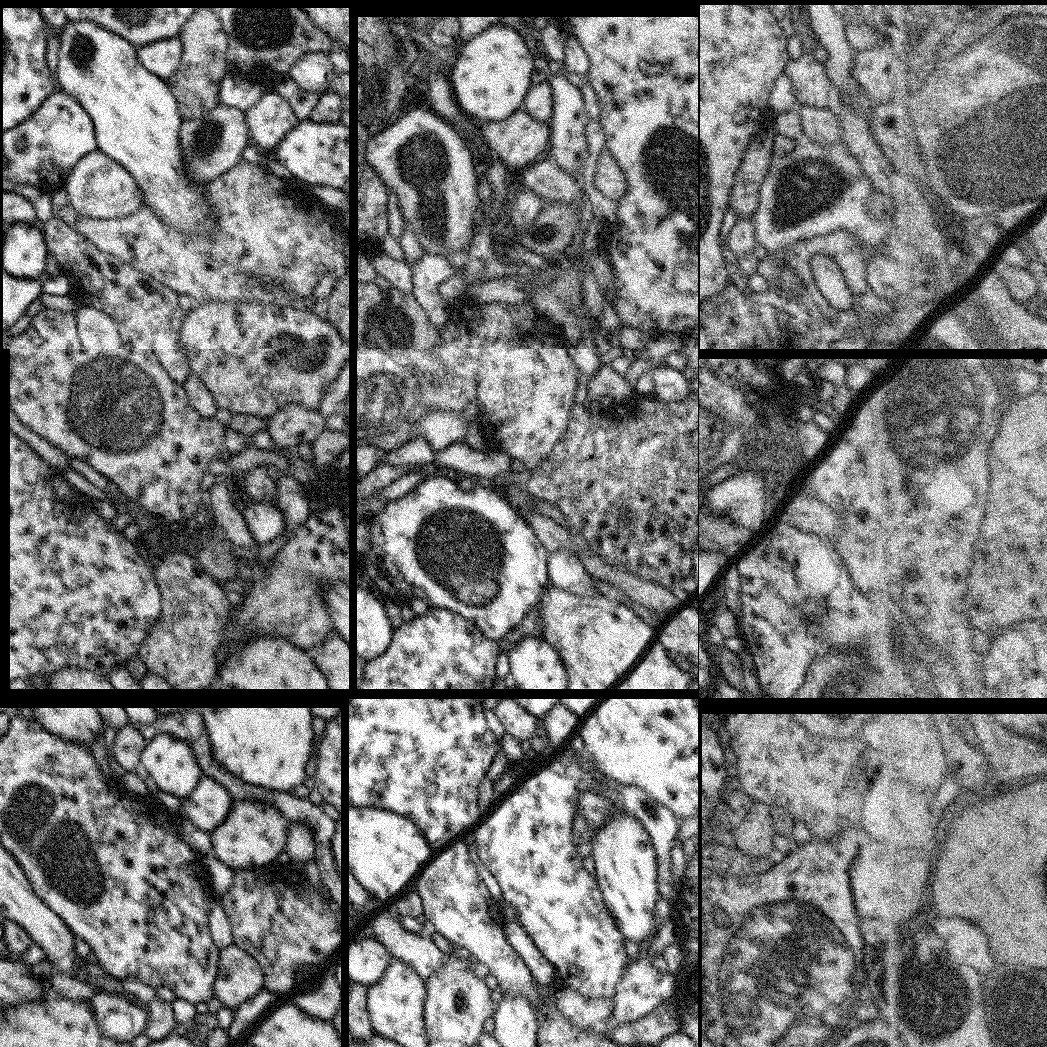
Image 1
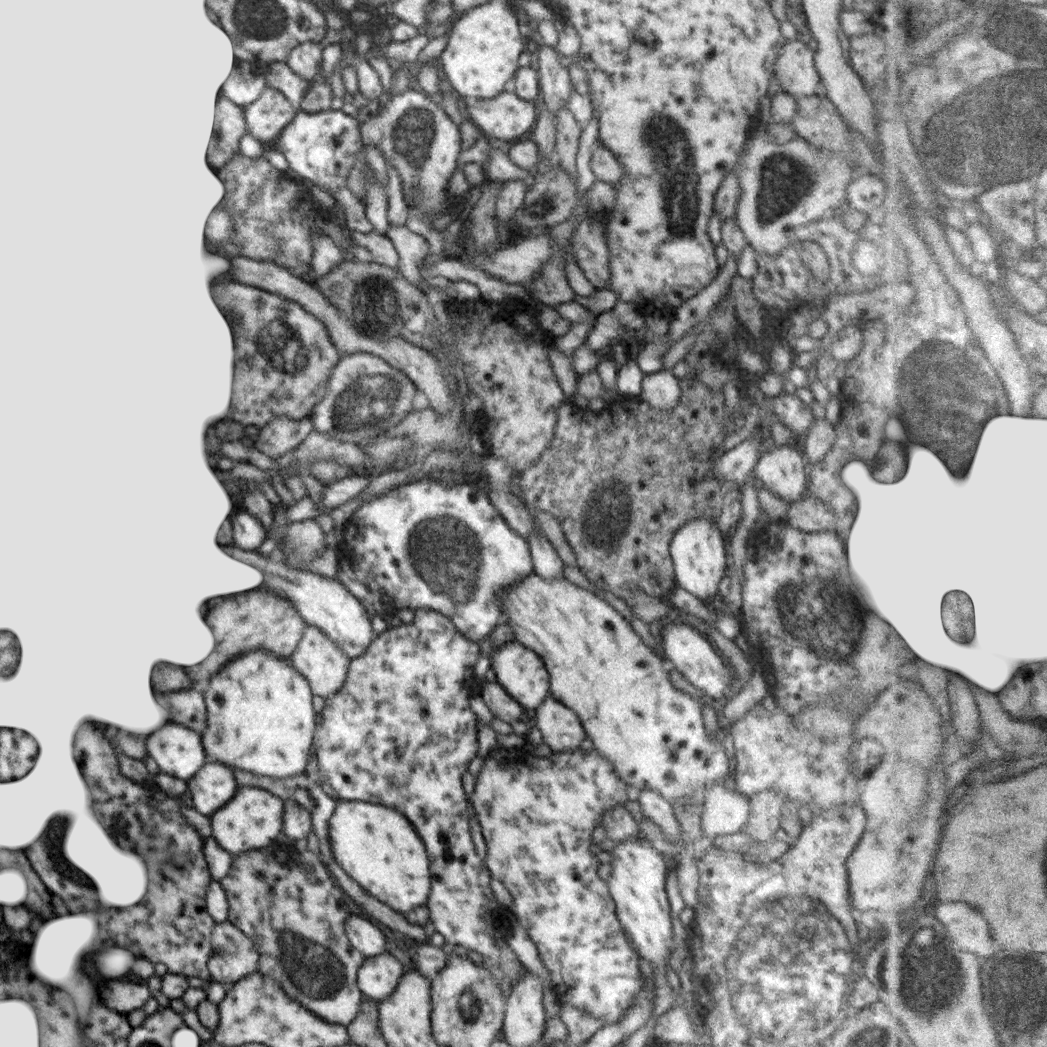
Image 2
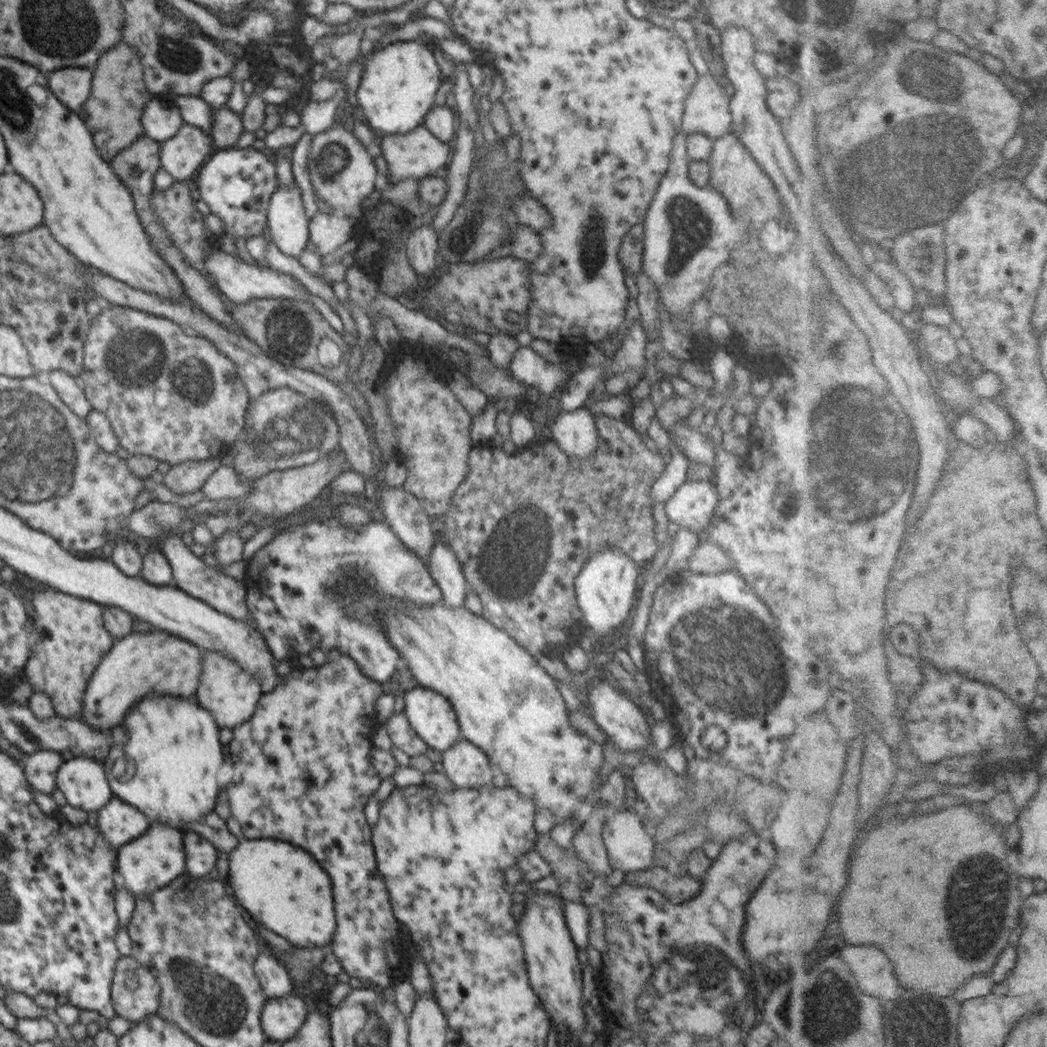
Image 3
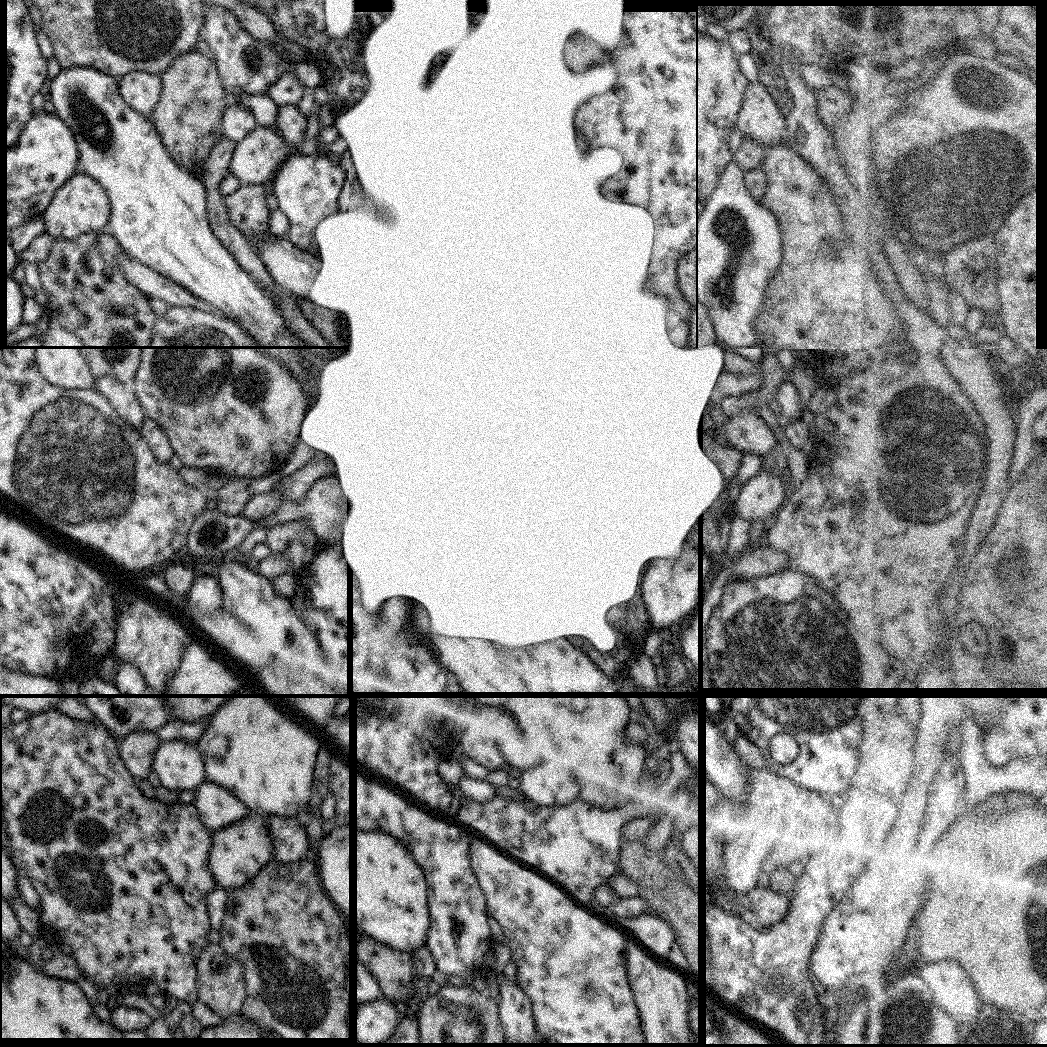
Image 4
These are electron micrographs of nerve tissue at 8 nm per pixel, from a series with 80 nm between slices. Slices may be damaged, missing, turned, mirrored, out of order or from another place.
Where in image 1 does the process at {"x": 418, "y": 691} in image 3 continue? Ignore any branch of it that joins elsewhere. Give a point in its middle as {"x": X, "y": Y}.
{"x": 540, "y": 672}

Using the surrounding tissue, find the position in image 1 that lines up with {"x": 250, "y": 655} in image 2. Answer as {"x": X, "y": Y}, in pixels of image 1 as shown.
{"x": 264, "y": 650}

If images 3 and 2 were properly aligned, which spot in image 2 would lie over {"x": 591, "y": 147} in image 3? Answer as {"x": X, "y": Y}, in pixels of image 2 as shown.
{"x": 675, "y": 106}

